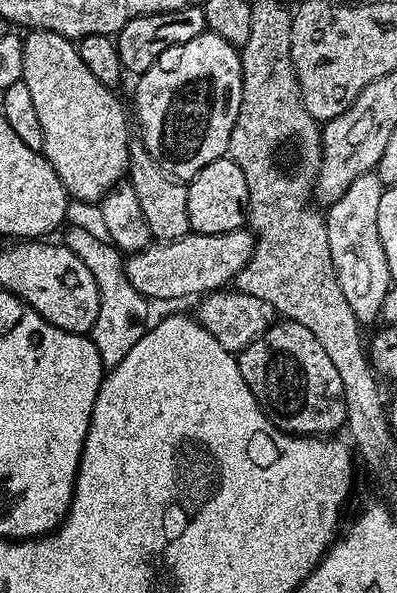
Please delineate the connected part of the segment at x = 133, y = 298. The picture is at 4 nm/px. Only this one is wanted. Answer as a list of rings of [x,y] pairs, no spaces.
[[[68,226],[63,229],[62,243],[66,245],[82,262],[86,262],[86,270],[94,274],[98,282],[98,294],[100,305],[98,306],[98,318],[94,318],[94,326],[90,333],[94,346],[98,350],[98,358],[102,358],[105,369],[112,369],[134,350],[138,338],[142,338],[150,327],[148,320],[148,307],[150,301],[143,296],[130,282],[130,278],[124,269],[126,260],[119,248],[111,242],[101,242],[99,238],[93,238],[87,230],[81,230],[79,226]]]

